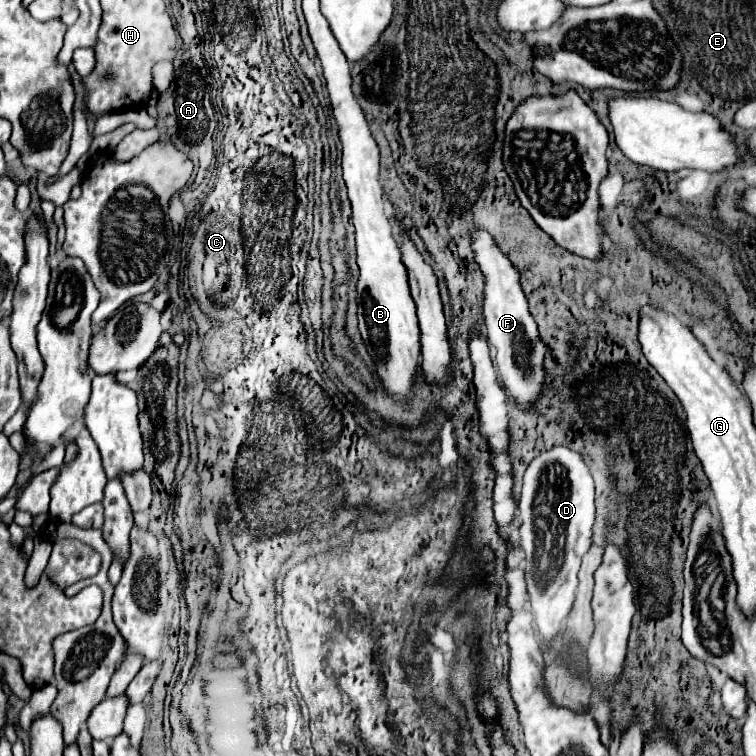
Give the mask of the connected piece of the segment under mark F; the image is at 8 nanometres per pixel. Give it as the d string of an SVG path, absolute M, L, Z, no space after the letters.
M473 224L471 232L471 250L475 254L475 262L479 264L485 278L485 304L483 304L483 332L489 344L495 348L495 366L499 378L505 386L505 392L515 400L517 410L531 412L539 404L545 392L545 376L547 370L543 366L547 346L539 338L537 324L529 312L527 298L521 290L521 274L513 268L513 262L501 252L495 238L485 230Z

